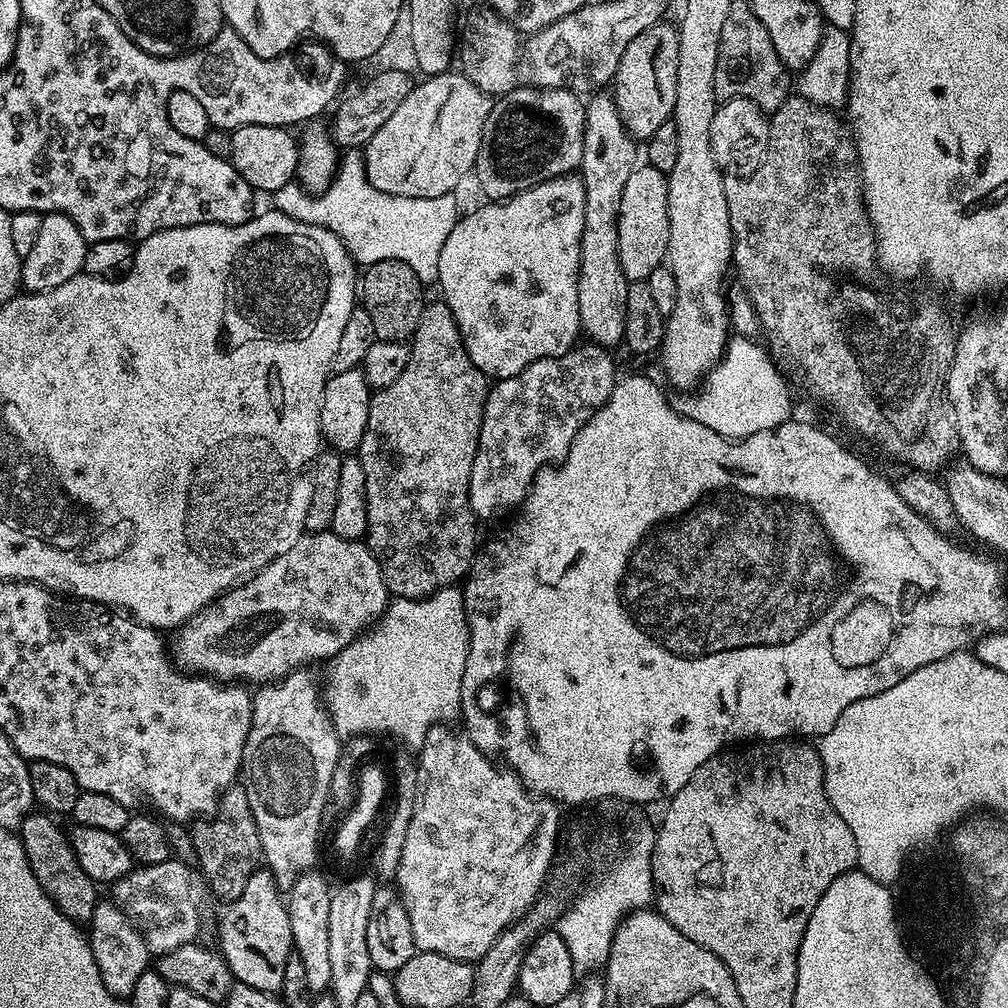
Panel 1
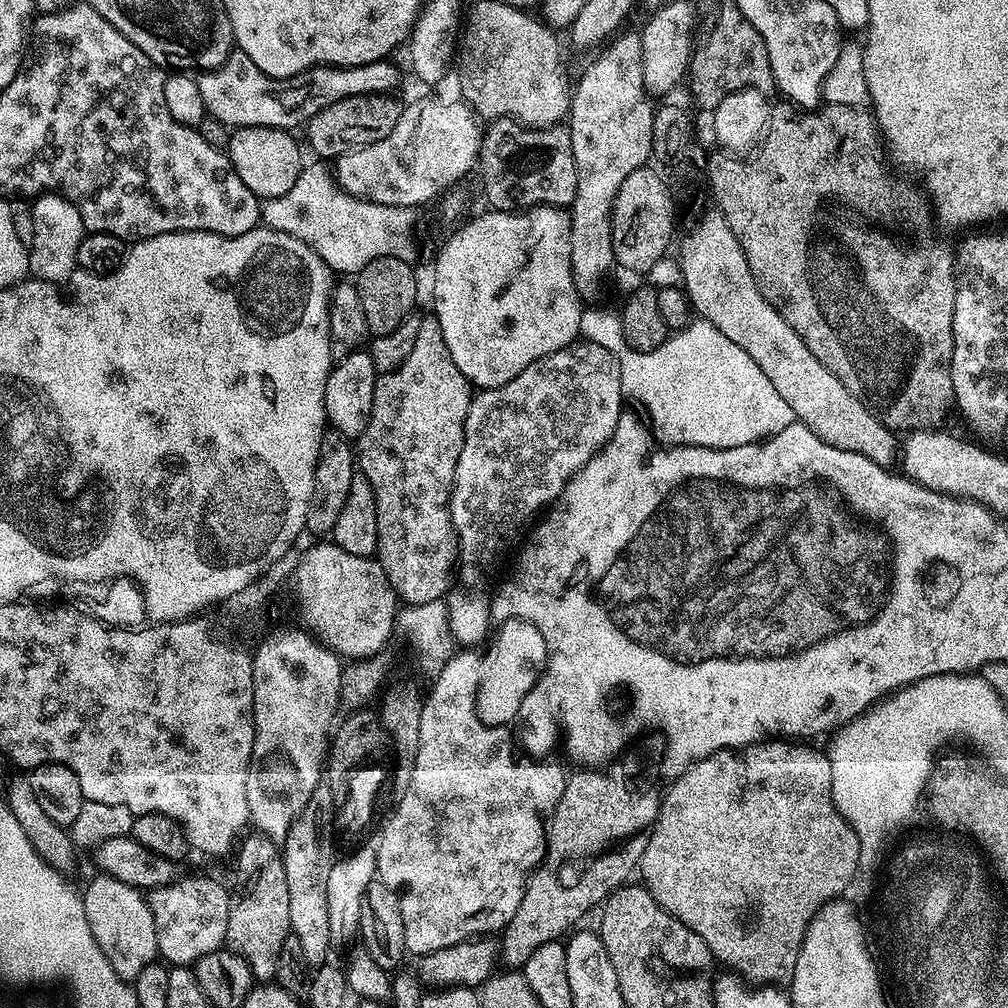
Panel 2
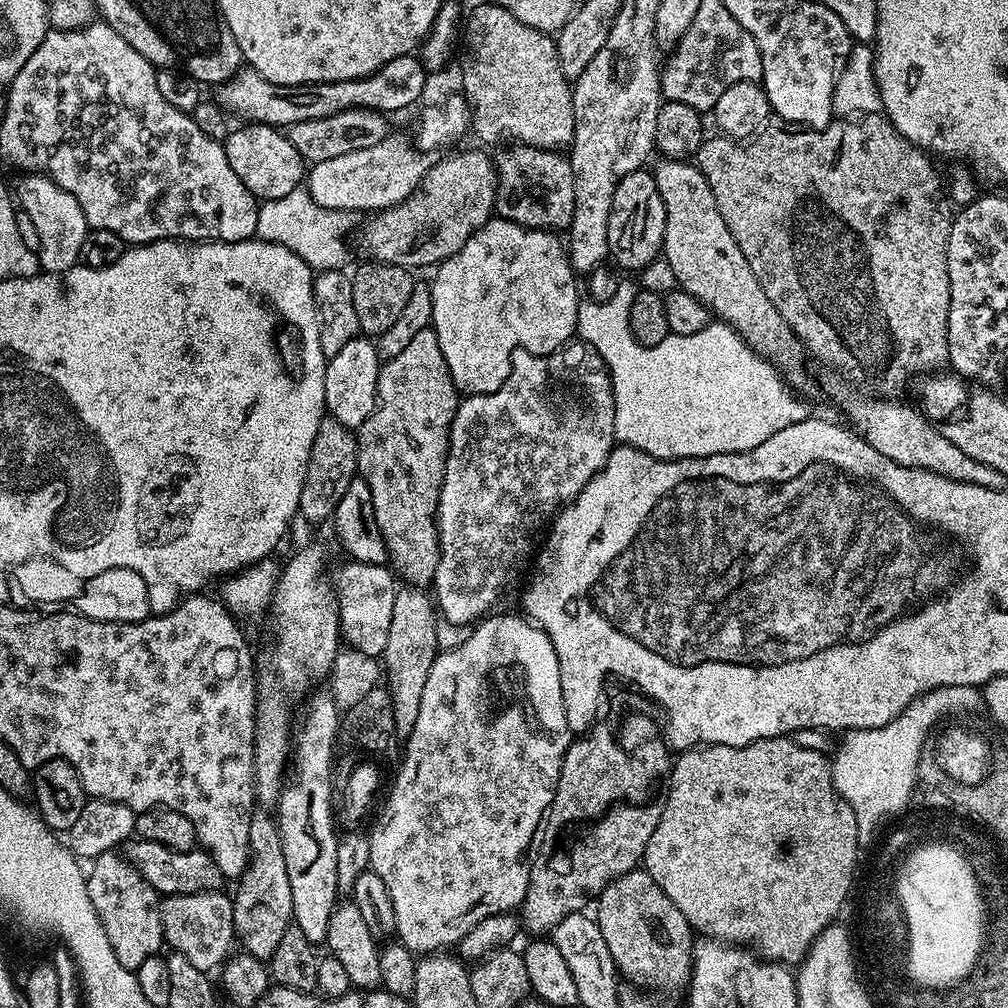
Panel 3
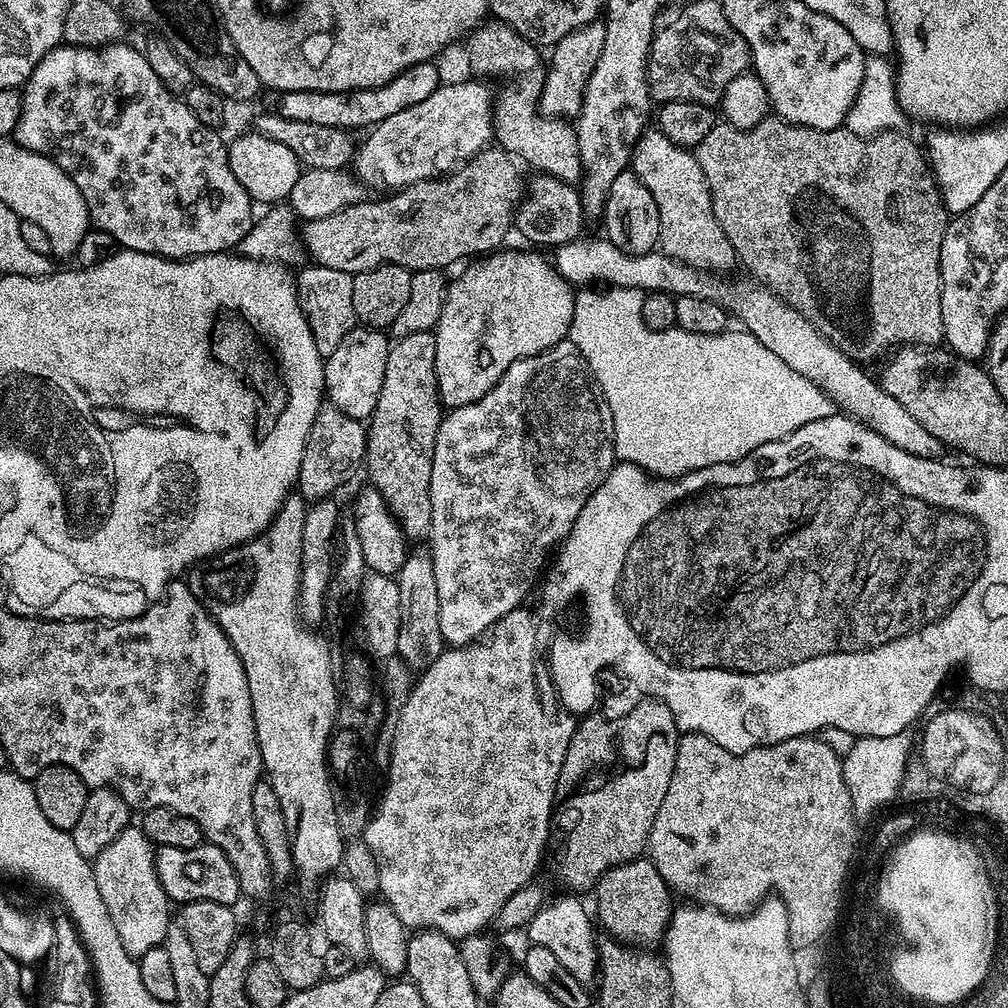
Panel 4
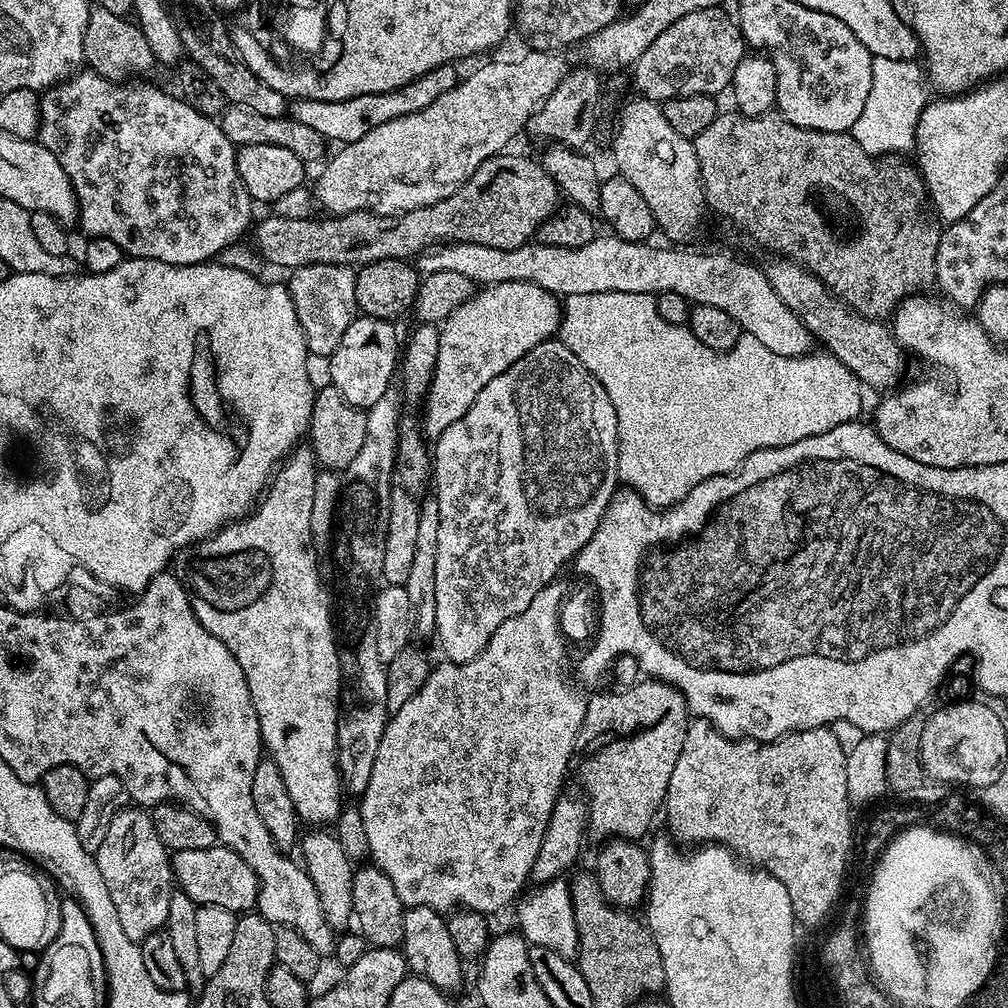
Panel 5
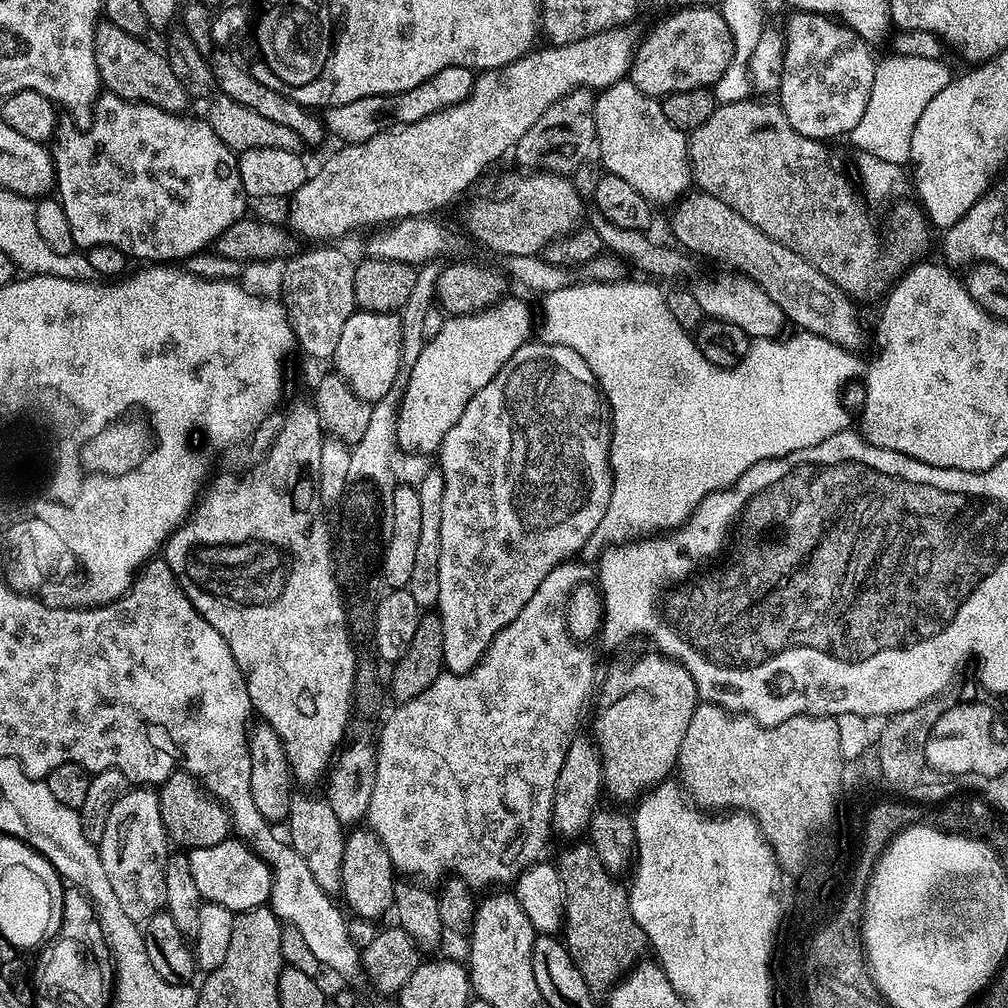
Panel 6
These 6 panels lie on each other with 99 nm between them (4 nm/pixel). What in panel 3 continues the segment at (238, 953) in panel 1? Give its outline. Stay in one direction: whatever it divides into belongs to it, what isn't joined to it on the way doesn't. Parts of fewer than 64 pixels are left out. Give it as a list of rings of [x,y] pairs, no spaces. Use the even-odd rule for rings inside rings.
[[[268,810],[253,811],[250,818],[250,850],[248,869],[235,885],[232,901],[232,930],[239,947],[254,958],[271,961],[282,934],[293,924],[290,902],[290,878],[286,875],[286,858],[282,854],[280,826]]]

